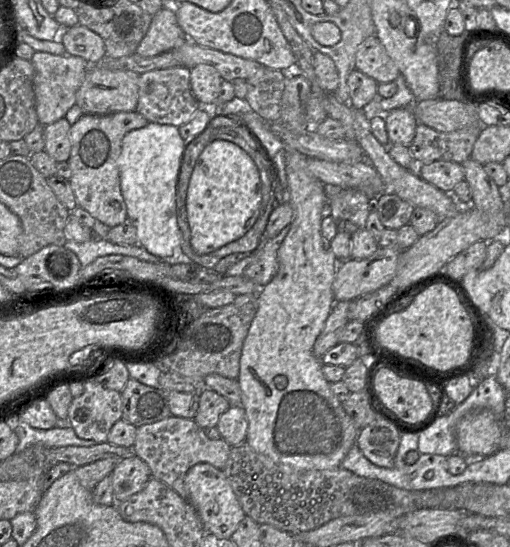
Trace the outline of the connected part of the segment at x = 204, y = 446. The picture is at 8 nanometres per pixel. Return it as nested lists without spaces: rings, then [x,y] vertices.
[[[169,416],[155,423],[137,427],[135,443],[132,446],[134,455],[147,463],[151,476],[164,482],[183,499],[188,500],[184,478],[188,470],[197,463],[209,463],[223,469],[231,450],[224,439],[209,439],[194,419]]]

